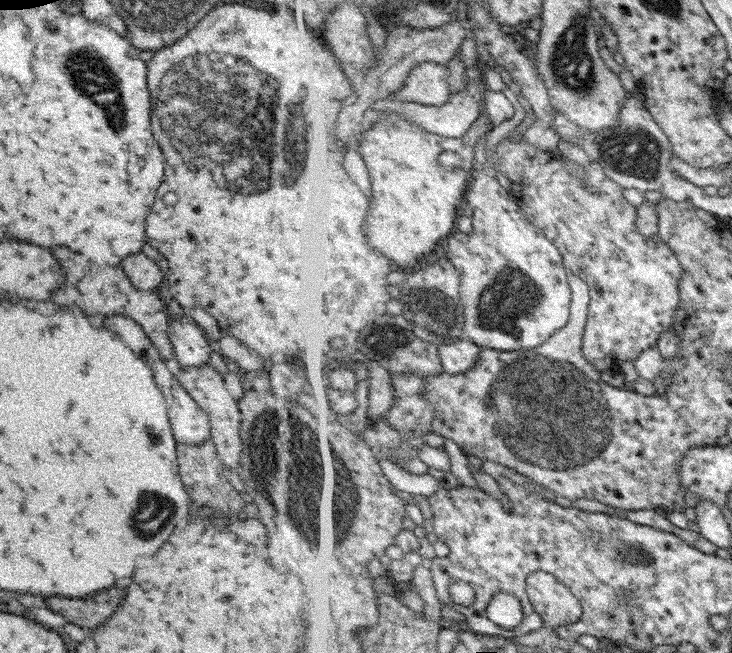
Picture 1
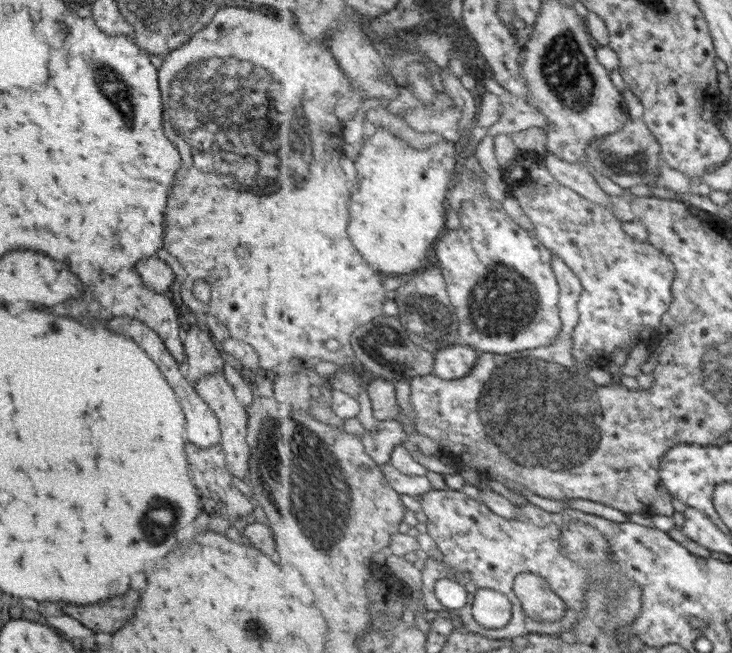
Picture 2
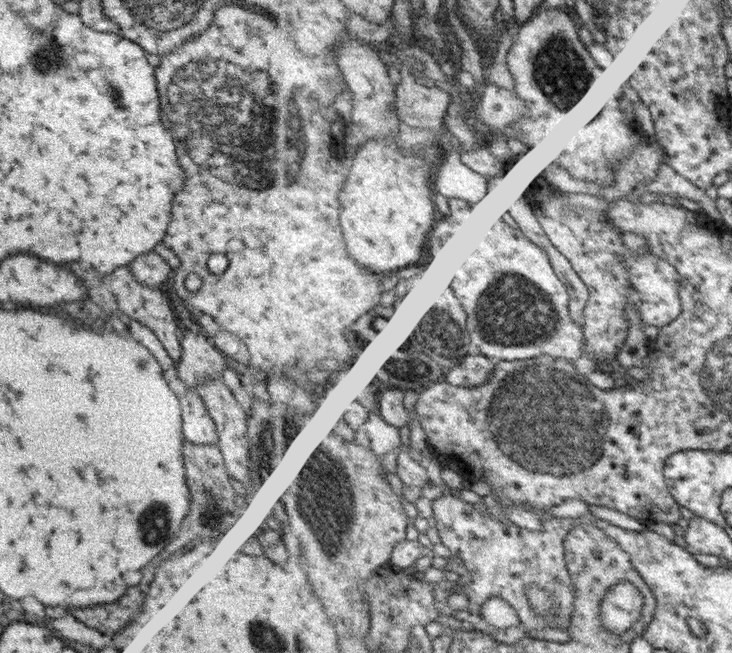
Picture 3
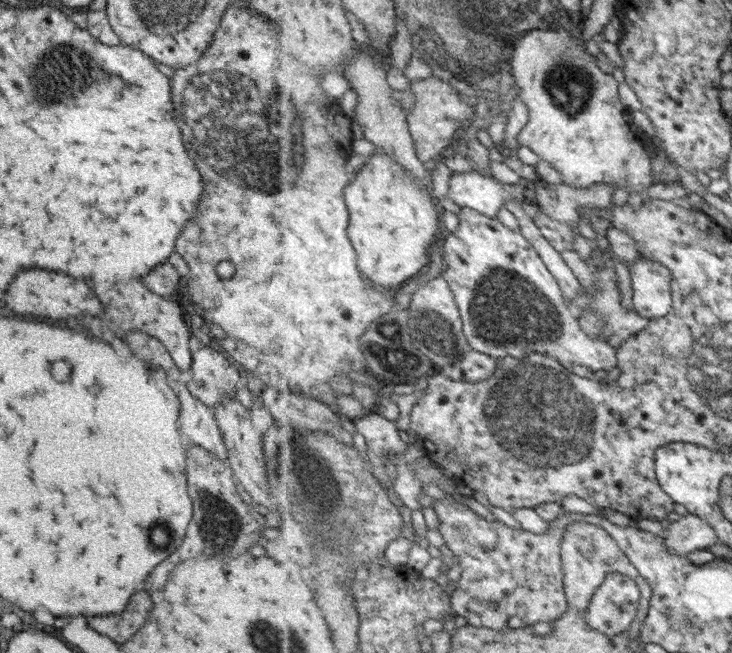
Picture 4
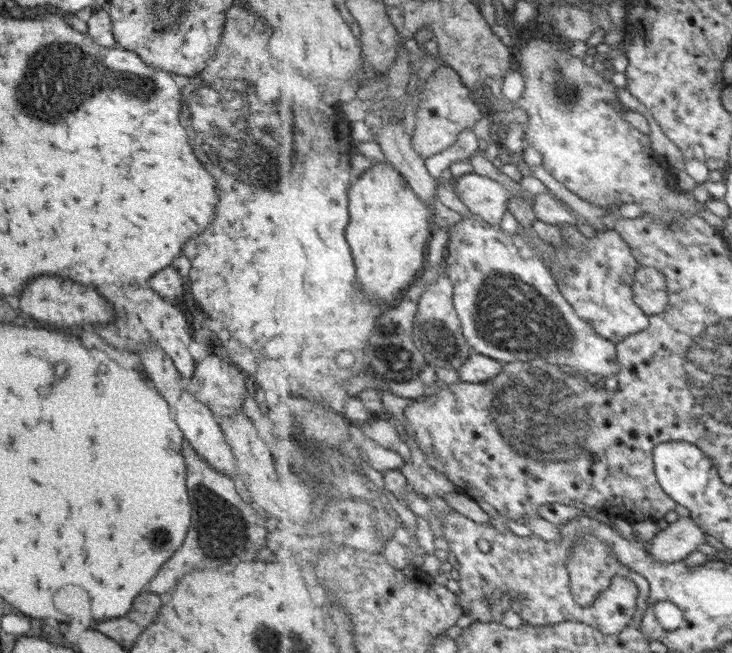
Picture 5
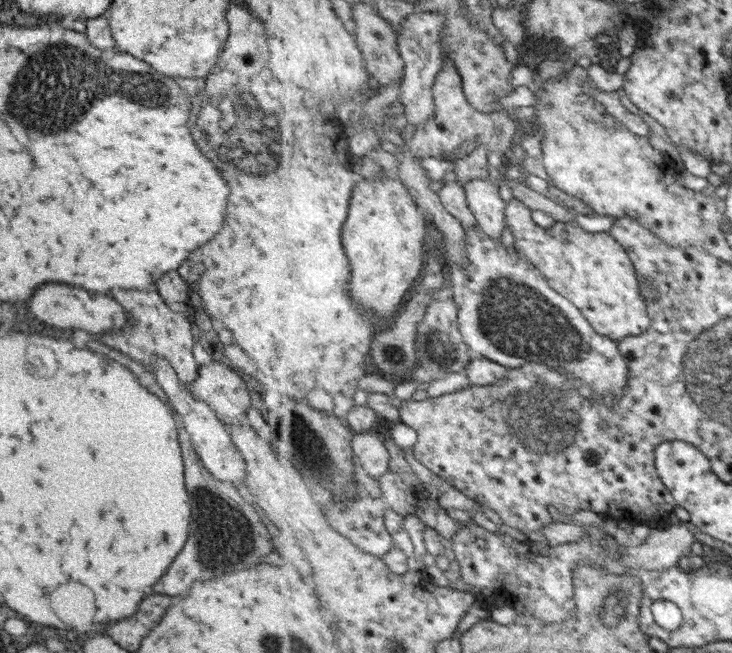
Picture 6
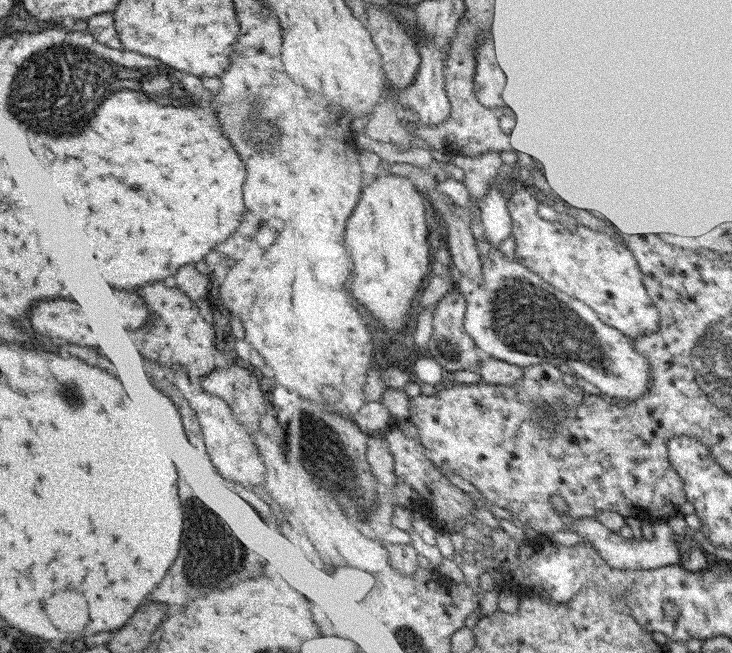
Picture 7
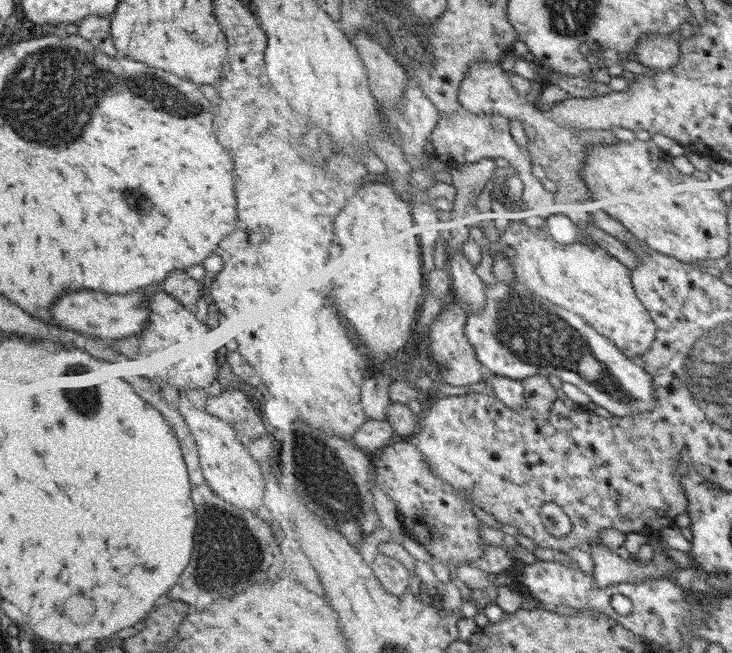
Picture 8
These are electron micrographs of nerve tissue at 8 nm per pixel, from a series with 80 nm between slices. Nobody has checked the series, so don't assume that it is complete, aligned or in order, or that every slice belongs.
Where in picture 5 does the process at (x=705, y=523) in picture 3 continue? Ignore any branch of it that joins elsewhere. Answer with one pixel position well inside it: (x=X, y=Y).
(x=678, y=541)

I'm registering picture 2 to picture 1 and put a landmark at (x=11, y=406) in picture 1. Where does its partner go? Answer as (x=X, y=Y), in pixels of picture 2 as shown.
(x=24, y=405)

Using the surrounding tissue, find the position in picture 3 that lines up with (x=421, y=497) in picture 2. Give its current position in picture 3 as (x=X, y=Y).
(x=427, y=502)

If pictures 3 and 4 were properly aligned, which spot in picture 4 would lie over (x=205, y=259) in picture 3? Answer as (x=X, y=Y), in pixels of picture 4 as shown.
(x=213, y=265)

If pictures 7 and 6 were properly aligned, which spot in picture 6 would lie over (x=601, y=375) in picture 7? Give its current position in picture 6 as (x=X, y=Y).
(x=592, y=381)

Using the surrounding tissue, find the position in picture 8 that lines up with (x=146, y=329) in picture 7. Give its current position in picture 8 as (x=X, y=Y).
(x=133, y=331)

